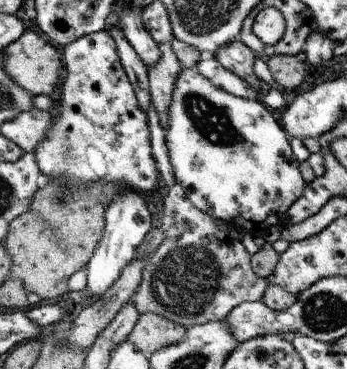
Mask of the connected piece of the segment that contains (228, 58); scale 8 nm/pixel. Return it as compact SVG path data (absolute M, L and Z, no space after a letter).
M238 38L230 41L230 43L226 43L224 47L220 47L214 53L214 57L222 67L234 71L234 75L238 75L240 79L246 79L246 83L250 83L250 87L261 89L261 80L253 71L257 55L244 45L244 43L241 43Z

